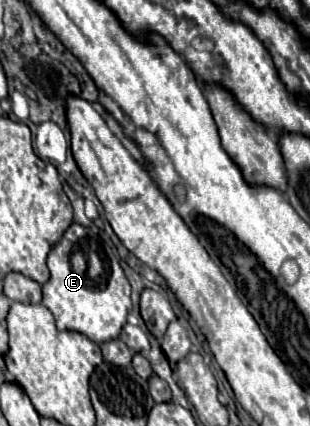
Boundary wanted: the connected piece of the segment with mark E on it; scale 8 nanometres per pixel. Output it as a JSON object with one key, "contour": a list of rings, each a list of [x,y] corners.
{"contour":[[[73,222],[65,230],[61,240],[51,248],[51,252],[47,256],[47,266],[49,266],[51,278],[41,286],[43,304],[53,314],[57,328],[59,330],[77,330],[97,344],[117,338],[123,324],[127,322],[127,314],[131,310],[131,286],[129,286],[129,280],[127,280],[123,268],[119,266],[119,260],[103,248],[101,238],[91,228]]]}

